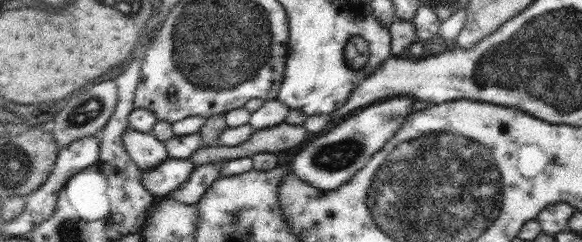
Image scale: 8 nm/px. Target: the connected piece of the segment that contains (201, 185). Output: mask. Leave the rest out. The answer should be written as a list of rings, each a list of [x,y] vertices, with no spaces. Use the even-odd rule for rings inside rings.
[[[226,161],[206,163],[195,167],[194,172],[178,190],[168,192],[164,197],[170,199],[178,199],[186,204],[196,205],[200,198],[206,194],[210,184],[220,177],[220,170]]]

